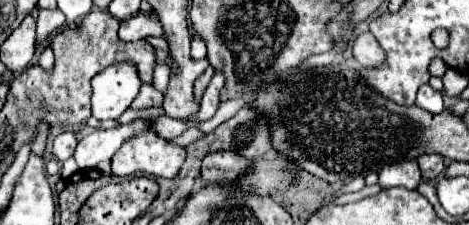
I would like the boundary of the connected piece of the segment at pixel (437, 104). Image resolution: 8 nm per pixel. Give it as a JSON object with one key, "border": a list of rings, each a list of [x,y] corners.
{"border":[[[424,84],[420,90],[418,90],[418,98],[416,98],[416,106],[432,112],[432,114],[438,114],[444,110],[444,100],[442,100],[442,92],[434,90],[430,84]]]}

